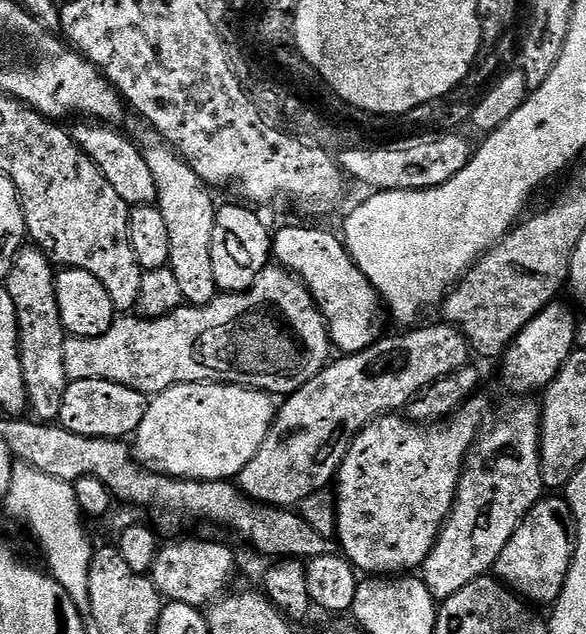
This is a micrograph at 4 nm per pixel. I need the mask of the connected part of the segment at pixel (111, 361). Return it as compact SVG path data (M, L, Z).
M269 267L260 272L260 277L255 283L245 291L245 293L224 293L210 302L209 305L185 304L174 313L168 313L164 317L146 318L139 315L124 315L113 320L110 331L106 331L97 337L74 337L69 336L64 343L66 351L66 375L69 381L81 381L82 379L106 379L119 385L130 387L134 391L145 395L155 395L166 391L175 385L185 385L195 381L207 381L209 383L219 383L221 385L245 385L247 389L260 389L269 395L291 395L298 392L314 375L318 375L329 364L334 353L332 338L328 335L328 324L324 322L324 316L320 314L316 300L312 298L312 293L304 282L295 273L289 273L283 267Z

